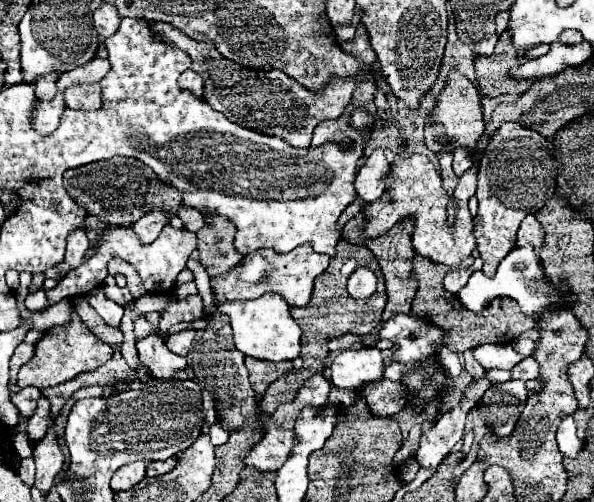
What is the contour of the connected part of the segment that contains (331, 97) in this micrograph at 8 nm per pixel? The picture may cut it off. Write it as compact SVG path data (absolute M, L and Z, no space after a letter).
M157 22L157 24L153 24L153 30L157 34L161 34L161 38L169 40L171 44L175 44L177 48L181 48L183 52L187 52L191 56L191 70L195 70L205 82L203 100L213 110L225 114L227 120L231 120L239 126L245 126L249 130L255 130L259 134L279 136L295 148L309 148L311 130L323 120L339 118L343 114L343 110L347 108L347 104L353 96L353 90L357 88L357 82L363 82L367 76L363 70L359 70L355 76L343 76L343 78L333 76L321 90L313 92L313 90L307 90L305 86L293 82L293 78L289 78L281 70L267 72L267 70L243 68L237 62L223 58L213 44L195 42L169 24Z

